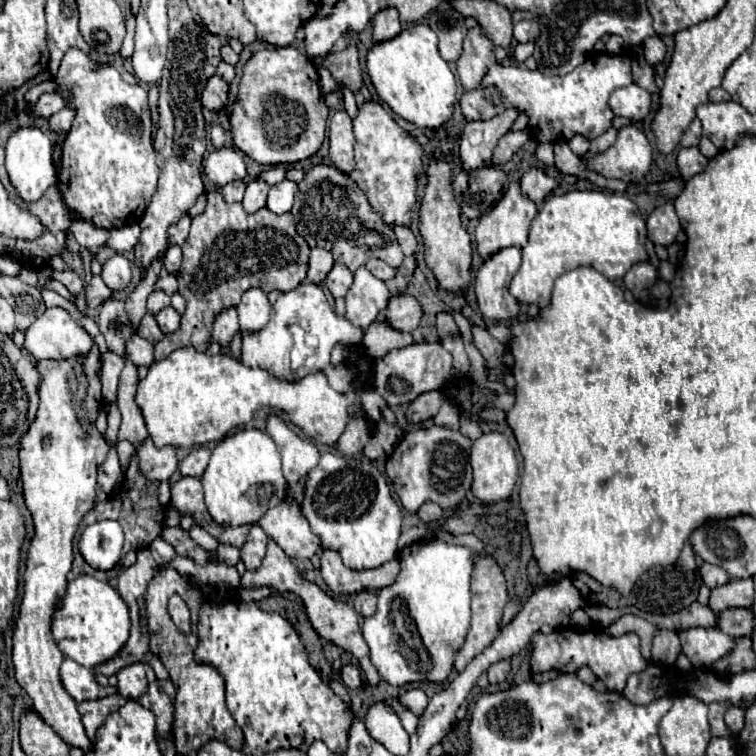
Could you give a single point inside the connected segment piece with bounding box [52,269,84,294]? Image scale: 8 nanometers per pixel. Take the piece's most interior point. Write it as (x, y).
(74, 283)

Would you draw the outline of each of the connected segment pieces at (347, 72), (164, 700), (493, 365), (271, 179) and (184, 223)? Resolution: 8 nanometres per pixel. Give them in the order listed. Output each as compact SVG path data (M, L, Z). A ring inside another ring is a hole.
M351 42L343 52L337 52L335 56L329 56L323 66L331 72L331 76L347 86L353 94L357 94L363 88L363 78L361 78L361 66L359 66L359 56L355 42Z
M153 680L149 684L147 692L139 698L139 702L155 714L157 734L165 738L171 730L171 724L173 724L173 704L171 704L169 696L165 694L165 690L159 686L159 680Z
M471 325L471 330L473 330L473 338L475 338L473 342L475 342L477 350L485 356L487 366L491 370L501 368L503 362L505 362L505 368L509 368L513 364L513 360L509 356L509 350L501 342L497 342L487 330L483 330L483 328L479 328L477 325Z
M274 166L272 169L263 172L259 178L263 178L263 180L267 180L269 184L277 184L277 182L283 182L285 178L287 178L287 168L285 166Z
M189 214L181 216L175 224L171 224L169 226L169 246L181 246L189 236L189 226L191 226Z

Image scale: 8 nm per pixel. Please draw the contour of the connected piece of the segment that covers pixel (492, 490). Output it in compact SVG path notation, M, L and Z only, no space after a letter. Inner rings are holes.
M487 432L481 438L473 442L471 450L471 468L473 468L473 484L471 492L481 500L481 502L499 502L511 496L511 490L517 482L517 472L519 464L515 458L515 450L507 442L507 438L499 432Z

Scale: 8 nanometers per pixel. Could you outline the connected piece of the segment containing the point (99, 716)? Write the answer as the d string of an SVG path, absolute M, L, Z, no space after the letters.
M107 696L105 700L93 700L93 702L81 702L79 712L83 716L83 726L91 742L97 742L97 730L105 724L107 716L117 712L127 700L123 696Z

